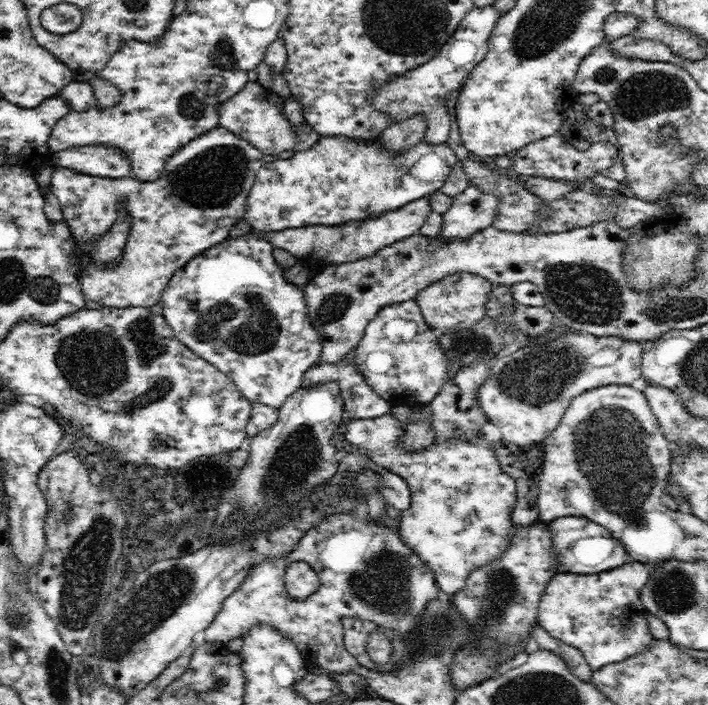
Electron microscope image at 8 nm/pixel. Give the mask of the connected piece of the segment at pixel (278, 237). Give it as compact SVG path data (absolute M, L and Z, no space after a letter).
M430 197L413 200L396 210L386 211L379 217L370 219L357 219L345 224L335 226L308 225L302 228L286 228L281 231L266 231L263 235L275 248L283 248L295 258L322 259L324 263L339 265L372 257L375 252L382 250L398 240L408 238L418 232L430 212Z

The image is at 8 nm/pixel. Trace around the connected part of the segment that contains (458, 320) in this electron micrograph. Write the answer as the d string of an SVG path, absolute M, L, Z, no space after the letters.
M454 272L444 276L442 280L428 284L424 290L416 294L414 299L424 315L424 321L437 335L441 335L446 331L456 332L474 326L486 316L485 304L491 291L491 284L492 282L487 278L477 274Z

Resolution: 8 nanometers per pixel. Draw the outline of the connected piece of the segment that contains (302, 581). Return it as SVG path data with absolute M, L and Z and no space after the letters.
M298 561L286 570L285 587L290 599L305 600L318 590L318 576L308 563Z

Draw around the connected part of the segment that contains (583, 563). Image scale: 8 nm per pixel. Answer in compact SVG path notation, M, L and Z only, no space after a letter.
M561 516L548 524L554 535L554 552L561 569L578 574L594 574L618 568L631 560L624 545L610 531L586 517Z

